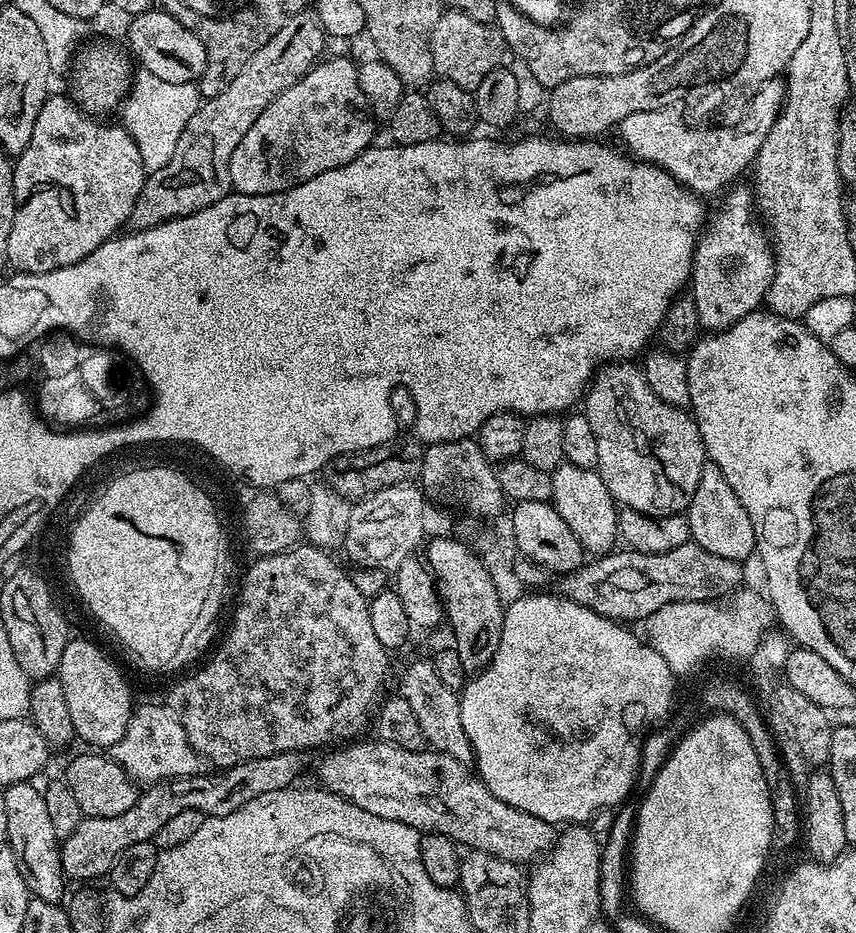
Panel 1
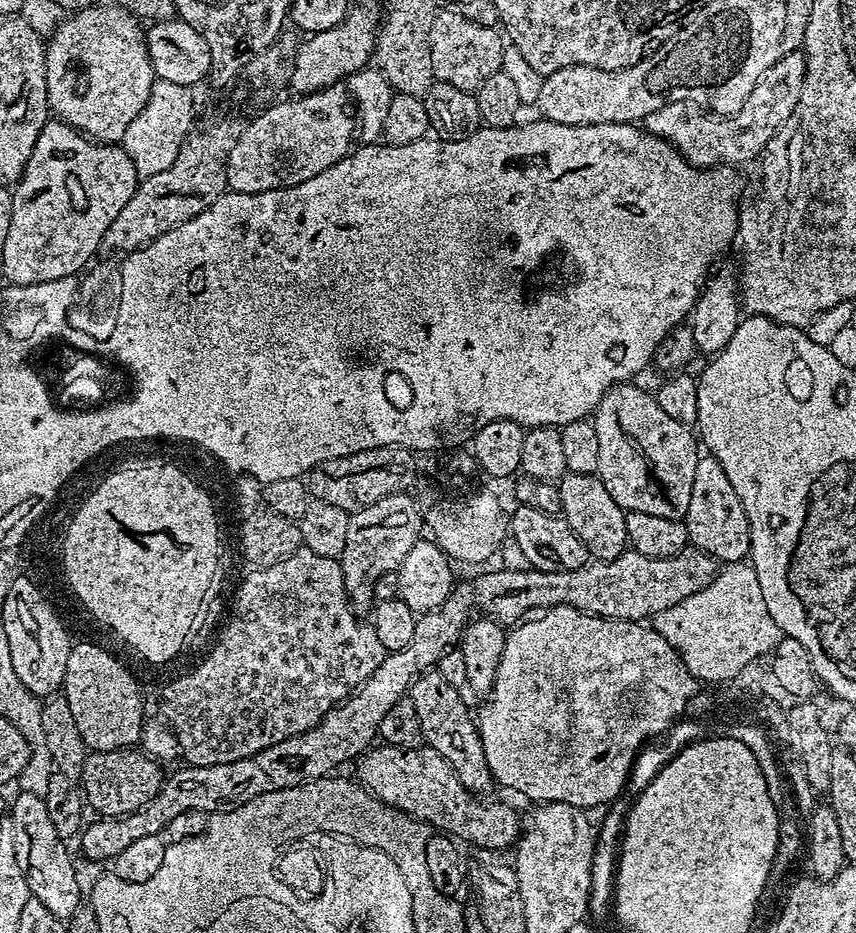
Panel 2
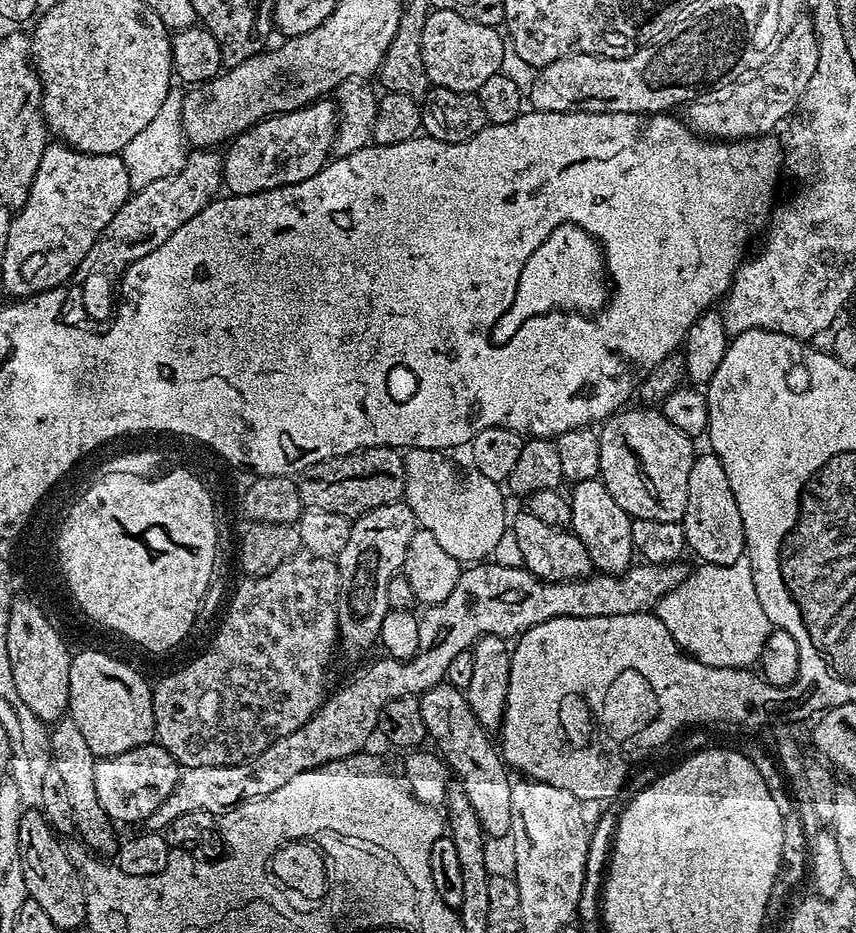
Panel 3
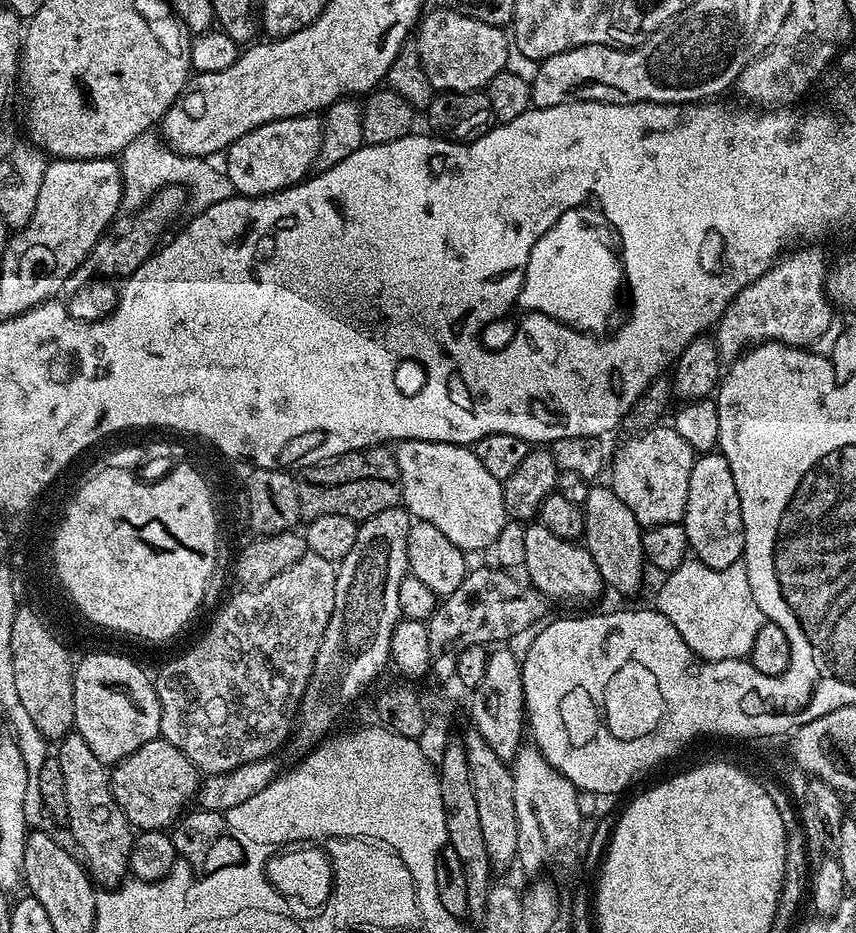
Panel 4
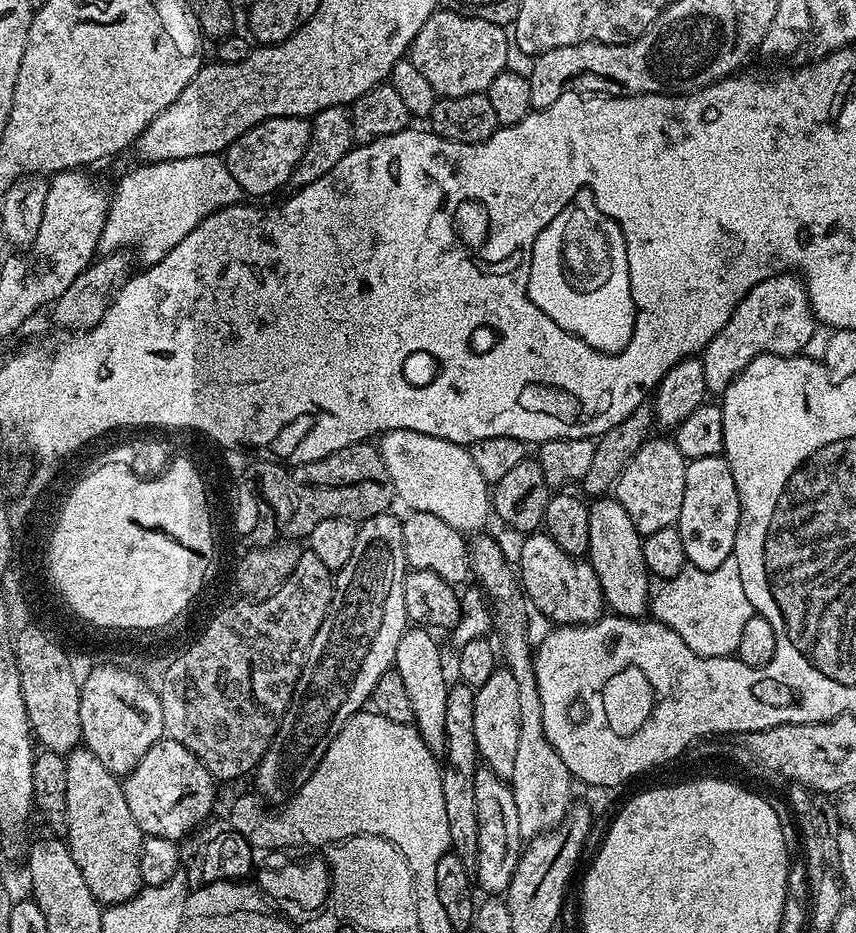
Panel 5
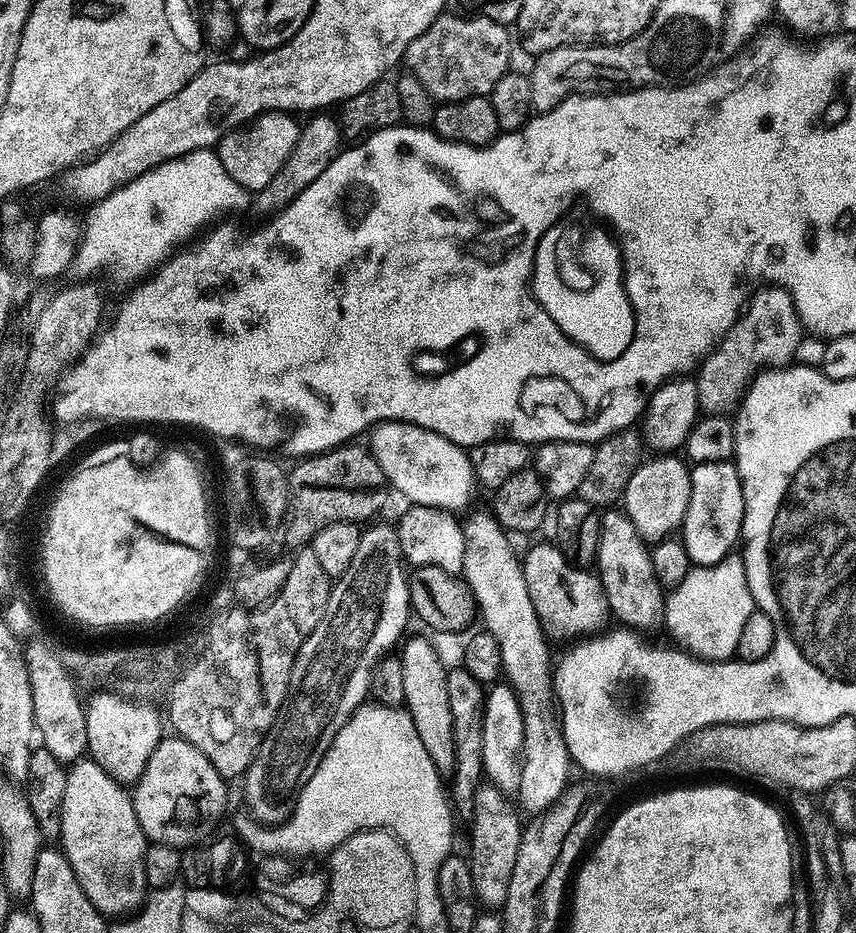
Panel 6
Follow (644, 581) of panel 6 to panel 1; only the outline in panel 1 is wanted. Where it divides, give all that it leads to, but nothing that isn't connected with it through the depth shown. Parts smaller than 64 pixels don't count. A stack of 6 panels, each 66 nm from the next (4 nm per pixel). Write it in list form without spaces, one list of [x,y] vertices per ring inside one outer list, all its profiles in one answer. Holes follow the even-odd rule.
[[[567,462],[557,466],[552,473],[552,499],[550,501],[562,514],[562,522],[570,526],[574,538],[584,547],[589,557],[607,556],[617,547],[620,540],[620,512],[610,490],[606,490],[606,482],[602,482],[595,468],[582,470],[582,466],[574,466]]]

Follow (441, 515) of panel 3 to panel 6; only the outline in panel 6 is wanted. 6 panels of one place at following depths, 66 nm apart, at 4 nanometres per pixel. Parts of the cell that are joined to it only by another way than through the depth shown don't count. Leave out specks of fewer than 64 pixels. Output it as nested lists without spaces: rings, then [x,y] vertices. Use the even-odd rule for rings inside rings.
[[[396,419],[379,421],[371,429],[371,436],[370,451],[385,480],[395,491],[397,488],[408,502],[445,510],[465,506],[474,489],[474,477],[469,453],[459,444],[450,442],[450,438],[442,438],[442,434],[434,430]]]

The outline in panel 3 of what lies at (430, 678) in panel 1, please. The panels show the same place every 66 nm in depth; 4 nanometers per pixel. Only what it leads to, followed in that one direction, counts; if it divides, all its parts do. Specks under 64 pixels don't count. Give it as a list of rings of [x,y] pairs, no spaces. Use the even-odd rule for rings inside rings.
[[[450,683],[436,684],[420,696],[422,706],[422,722],[426,722],[426,730],[433,740],[435,751],[439,753],[445,764],[454,773],[455,779],[464,785],[466,796],[470,798],[470,806],[474,806],[474,814],[478,814],[478,822],[482,826],[485,837],[507,837],[512,826],[512,785],[513,777],[504,762],[504,757],[490,737],[489,729],[478,722],[474,710],[470,710],[468,697],[461,689]]]

